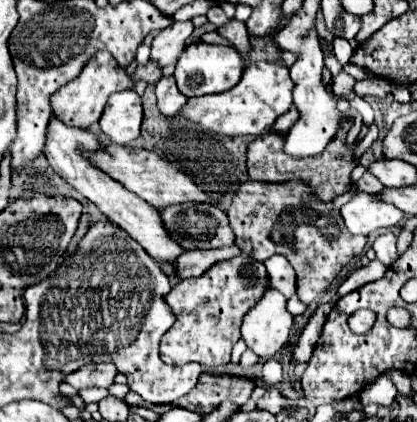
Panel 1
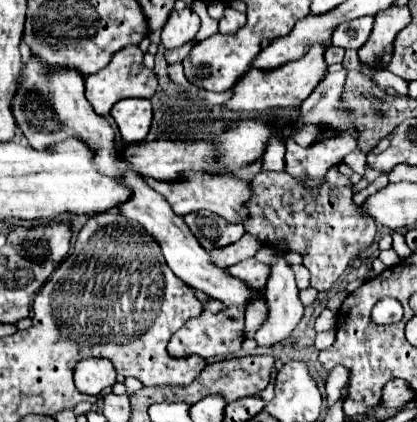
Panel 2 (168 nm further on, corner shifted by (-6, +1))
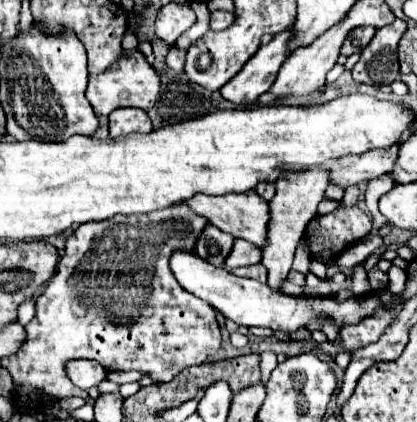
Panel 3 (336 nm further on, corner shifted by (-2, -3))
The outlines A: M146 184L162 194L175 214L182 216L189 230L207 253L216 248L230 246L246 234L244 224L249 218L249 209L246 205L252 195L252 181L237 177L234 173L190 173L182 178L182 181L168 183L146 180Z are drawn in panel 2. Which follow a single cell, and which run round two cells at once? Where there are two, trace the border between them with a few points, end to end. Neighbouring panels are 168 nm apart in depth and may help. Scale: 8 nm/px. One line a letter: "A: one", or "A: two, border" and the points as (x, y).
A: two, border (182, 216), (192, 211), (207, 210), (216, 213), (229, 222), (241, 223), (243, 225)

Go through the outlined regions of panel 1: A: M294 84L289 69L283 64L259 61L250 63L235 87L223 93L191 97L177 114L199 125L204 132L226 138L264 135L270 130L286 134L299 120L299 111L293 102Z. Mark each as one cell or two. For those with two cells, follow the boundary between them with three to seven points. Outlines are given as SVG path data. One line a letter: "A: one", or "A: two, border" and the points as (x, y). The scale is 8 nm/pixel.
A: two, border (293, 103), (271, 125), (272, 129)

